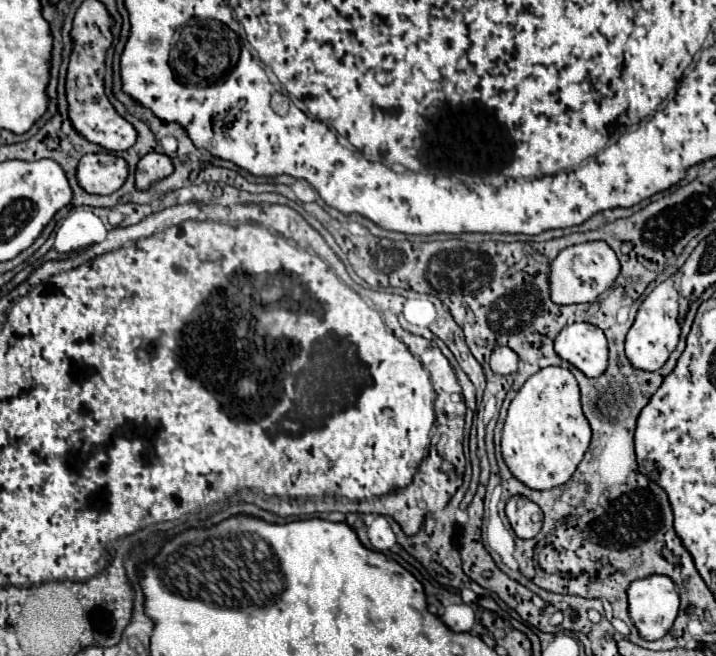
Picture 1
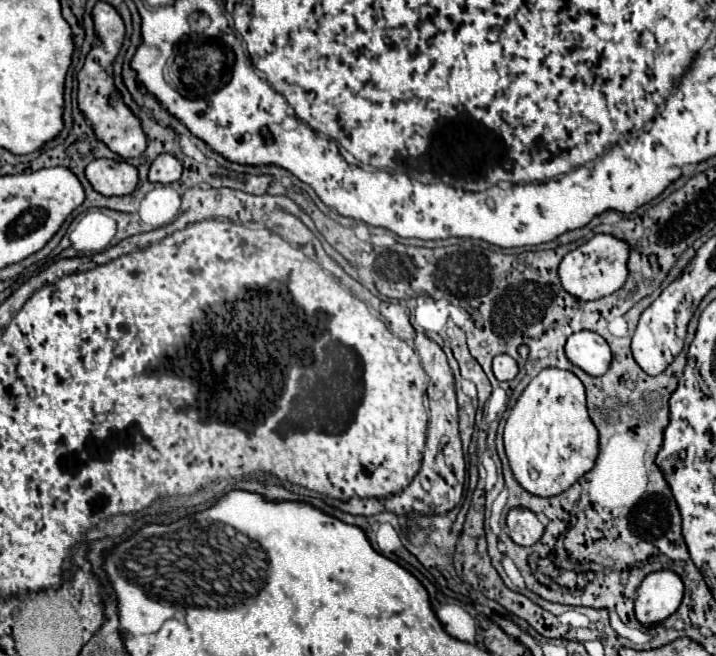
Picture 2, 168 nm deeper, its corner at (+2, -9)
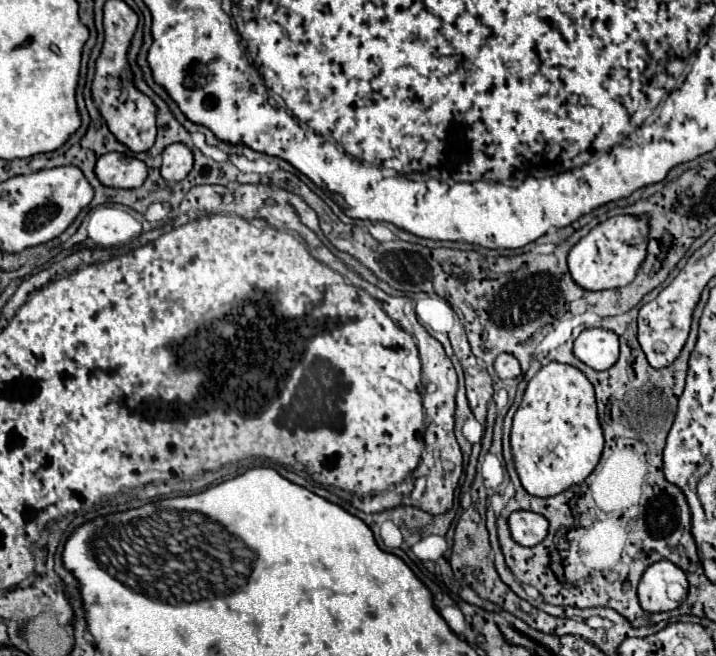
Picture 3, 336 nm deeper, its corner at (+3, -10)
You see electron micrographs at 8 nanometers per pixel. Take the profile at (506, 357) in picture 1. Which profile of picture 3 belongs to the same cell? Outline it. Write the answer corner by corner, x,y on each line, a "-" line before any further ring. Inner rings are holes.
502,353
496,357
494,361
494,369
496,369
496,375
506,381
506,379
516,379
522,371
520,371
520,363
514,355
508,355
508,353

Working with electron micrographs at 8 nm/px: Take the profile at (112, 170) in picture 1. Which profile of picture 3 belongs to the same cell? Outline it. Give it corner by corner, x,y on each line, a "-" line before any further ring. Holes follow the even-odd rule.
106,153
96,163
96,175
102,183
116,189
140,187
148,177
148,167
136,157
126,157
122,153

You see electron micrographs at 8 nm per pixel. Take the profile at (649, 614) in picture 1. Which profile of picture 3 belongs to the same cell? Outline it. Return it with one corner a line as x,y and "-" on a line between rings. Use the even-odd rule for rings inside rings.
662,559
658,563
652,563
638,585
638,599
644,611
648,613
658,613
658,611
672,611
678,607
676,601
670,601
666,595
666,587
668,583
680,583
688,589
688,581
686,575
680,567
676,567
674,563

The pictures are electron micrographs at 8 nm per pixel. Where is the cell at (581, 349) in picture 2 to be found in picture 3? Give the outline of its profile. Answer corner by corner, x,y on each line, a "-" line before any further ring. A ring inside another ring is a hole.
592,327
584,329
574,341
574,355
596,371
610,369
618,361
620,341
610,329

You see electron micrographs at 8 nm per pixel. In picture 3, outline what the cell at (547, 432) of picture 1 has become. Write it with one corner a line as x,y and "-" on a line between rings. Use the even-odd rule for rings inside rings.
558,361
544,365
530,379
530,383
524,391
524,399
514,415
510,443
512,443
516,471
520,475
524,489
530,495
552,497
552,495
558,495
558,493
570,489
572,485
582,483
594,471
594,467
602,455
602,447
604,447
604,437
602,437
602,429
598,423
598,413
596,413
594,387
586,379
586,375
580,369
558,363

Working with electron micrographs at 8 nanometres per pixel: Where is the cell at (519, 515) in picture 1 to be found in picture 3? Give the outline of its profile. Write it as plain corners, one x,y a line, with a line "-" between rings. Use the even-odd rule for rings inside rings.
516,511
508,519
512,539
522,547
534,547
548,535
548,521
534,511

